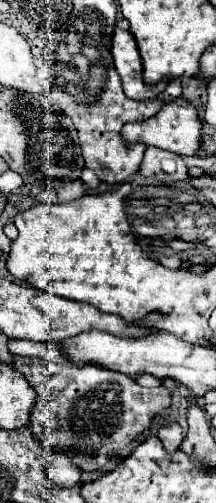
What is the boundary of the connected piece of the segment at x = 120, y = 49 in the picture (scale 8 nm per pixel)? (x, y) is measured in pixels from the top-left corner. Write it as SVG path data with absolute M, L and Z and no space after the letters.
M122 29L114 31L112 57L114 57L114 67L122 79L124 93L130 99L150 99L164 91L166 79L162 79L156 85L150 85L144 81L140 51L138 51L136 39L130 31L122 31Z

